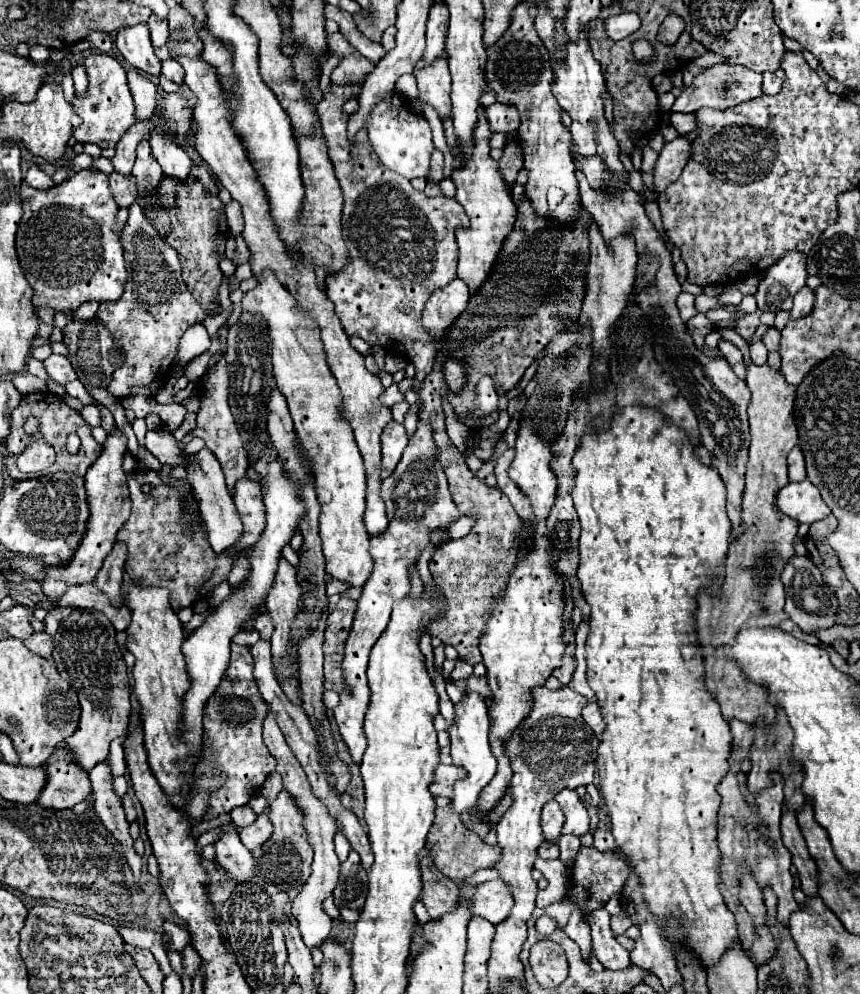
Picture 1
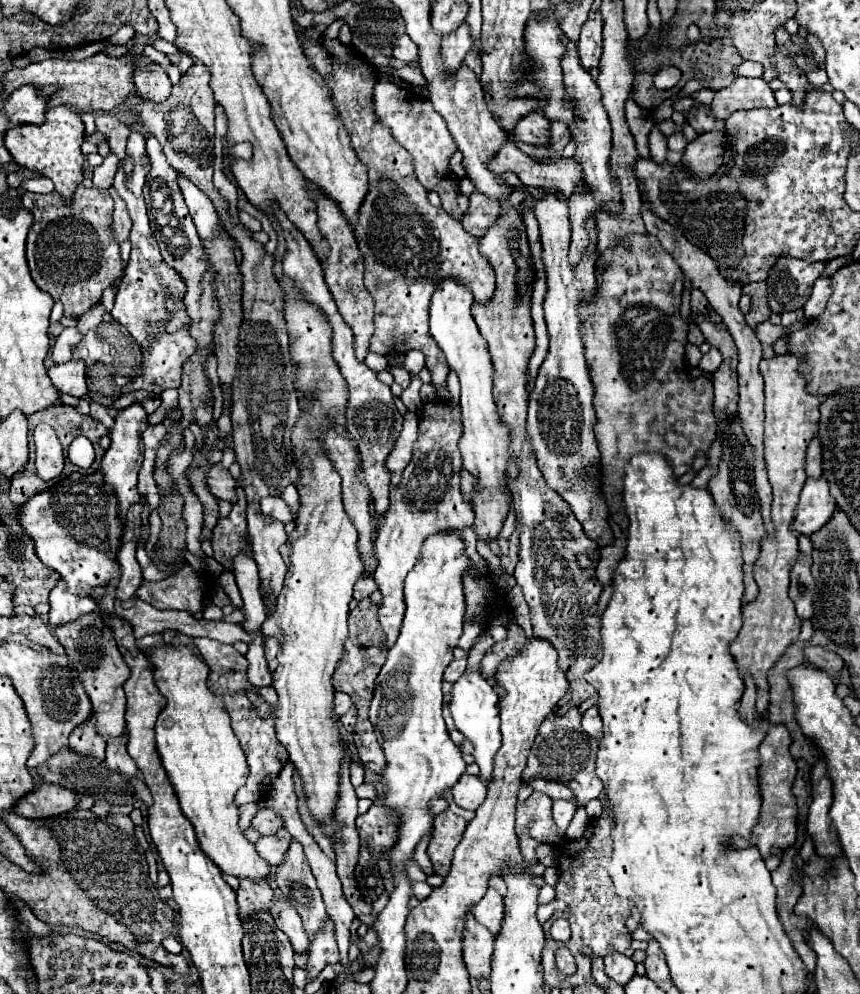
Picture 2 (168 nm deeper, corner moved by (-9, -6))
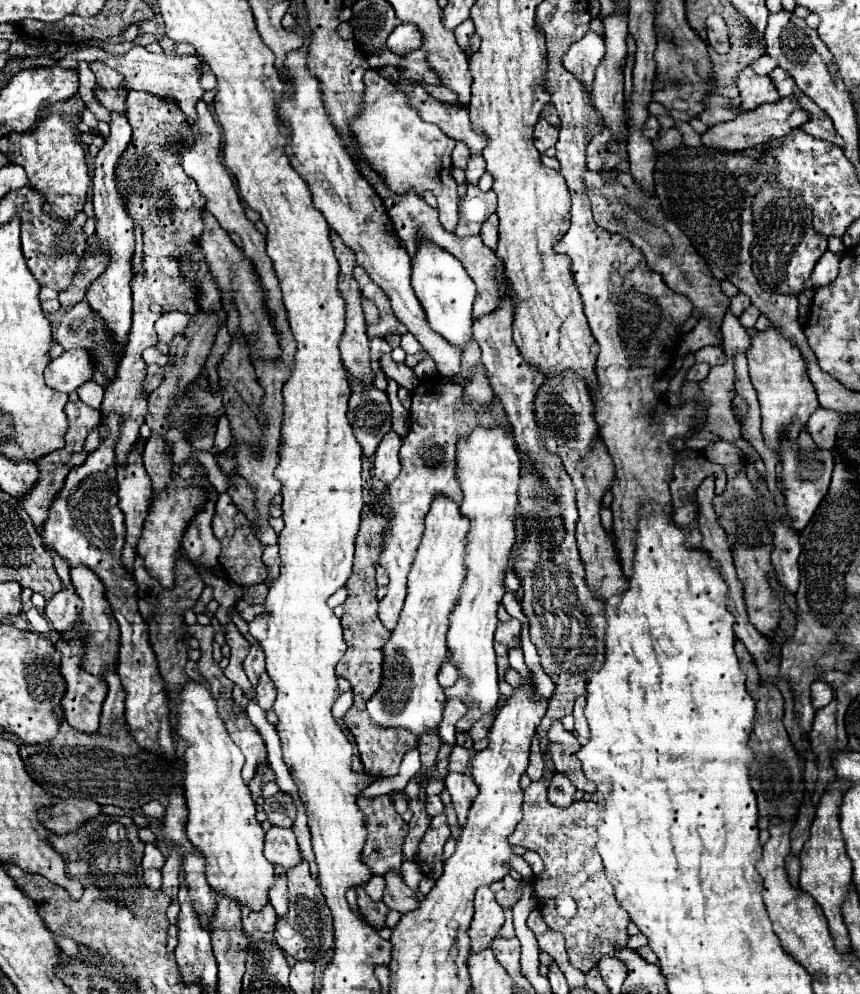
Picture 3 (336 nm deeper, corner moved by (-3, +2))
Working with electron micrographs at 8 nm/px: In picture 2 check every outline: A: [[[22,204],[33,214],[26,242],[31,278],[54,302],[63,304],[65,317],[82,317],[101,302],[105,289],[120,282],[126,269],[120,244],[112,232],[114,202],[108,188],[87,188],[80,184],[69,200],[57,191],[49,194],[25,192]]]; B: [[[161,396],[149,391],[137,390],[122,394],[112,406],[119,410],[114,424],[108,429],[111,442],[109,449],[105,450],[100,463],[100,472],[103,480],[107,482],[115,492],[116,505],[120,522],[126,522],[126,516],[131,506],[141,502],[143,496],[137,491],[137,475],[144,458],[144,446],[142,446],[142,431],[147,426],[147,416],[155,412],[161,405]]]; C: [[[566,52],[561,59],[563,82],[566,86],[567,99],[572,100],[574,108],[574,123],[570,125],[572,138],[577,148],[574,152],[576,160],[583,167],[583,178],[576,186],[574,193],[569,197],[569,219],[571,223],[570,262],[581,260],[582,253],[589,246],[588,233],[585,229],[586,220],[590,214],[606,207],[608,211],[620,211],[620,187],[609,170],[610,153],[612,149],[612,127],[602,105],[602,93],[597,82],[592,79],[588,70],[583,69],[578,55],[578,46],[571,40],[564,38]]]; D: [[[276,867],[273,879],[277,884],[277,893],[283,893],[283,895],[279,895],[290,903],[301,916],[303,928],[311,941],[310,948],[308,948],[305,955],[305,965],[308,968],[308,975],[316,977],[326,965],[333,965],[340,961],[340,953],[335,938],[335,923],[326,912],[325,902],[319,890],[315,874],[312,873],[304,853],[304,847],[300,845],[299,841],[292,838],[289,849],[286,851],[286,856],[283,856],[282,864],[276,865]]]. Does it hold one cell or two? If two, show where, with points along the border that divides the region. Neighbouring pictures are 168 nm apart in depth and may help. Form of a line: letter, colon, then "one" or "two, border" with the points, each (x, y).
A: one
B: two, border (119, 410), (133, 402), (137, 402), (147, 414)
C: one
D: two, border (327, 915), (313, 933), (311, 940)

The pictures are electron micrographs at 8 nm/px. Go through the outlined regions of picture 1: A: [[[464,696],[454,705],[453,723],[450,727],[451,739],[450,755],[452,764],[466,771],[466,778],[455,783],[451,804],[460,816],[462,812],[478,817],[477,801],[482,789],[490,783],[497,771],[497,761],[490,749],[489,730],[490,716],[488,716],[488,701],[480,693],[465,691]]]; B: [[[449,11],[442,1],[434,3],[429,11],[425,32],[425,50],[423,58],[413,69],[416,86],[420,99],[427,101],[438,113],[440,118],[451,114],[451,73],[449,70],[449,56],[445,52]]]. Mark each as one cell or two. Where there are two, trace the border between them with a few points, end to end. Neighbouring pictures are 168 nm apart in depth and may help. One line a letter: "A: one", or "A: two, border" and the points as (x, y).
A: one
B: two, border (445, 52), (428, 63), (423, 60), (423, 57)

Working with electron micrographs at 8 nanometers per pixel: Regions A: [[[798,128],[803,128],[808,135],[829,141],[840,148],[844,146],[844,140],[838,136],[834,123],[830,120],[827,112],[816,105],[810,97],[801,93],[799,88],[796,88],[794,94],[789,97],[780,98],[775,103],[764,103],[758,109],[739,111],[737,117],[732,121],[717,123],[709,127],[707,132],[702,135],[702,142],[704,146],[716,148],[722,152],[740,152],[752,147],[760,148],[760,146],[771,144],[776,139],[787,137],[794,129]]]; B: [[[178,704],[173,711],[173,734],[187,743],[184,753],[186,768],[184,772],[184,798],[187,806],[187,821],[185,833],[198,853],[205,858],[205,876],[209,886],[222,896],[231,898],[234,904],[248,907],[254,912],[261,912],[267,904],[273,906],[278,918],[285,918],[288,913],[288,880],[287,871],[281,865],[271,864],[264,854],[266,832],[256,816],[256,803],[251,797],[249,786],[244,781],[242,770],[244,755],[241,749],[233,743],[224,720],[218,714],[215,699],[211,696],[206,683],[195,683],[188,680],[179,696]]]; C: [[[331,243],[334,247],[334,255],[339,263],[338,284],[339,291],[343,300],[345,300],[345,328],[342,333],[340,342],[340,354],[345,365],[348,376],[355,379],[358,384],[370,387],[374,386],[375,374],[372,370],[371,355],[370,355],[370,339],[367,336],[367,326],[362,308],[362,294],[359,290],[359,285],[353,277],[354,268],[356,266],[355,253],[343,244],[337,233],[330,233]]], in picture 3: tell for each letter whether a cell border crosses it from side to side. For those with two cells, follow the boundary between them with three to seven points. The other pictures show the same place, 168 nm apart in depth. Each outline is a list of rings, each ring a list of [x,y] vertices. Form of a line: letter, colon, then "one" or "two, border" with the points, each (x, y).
A: two, border (794, 93), (798, 103), (809, 116), (803, 127)
B: two, border (274, 864), (273, 883), (269, 889), (270, 903)
C: one

